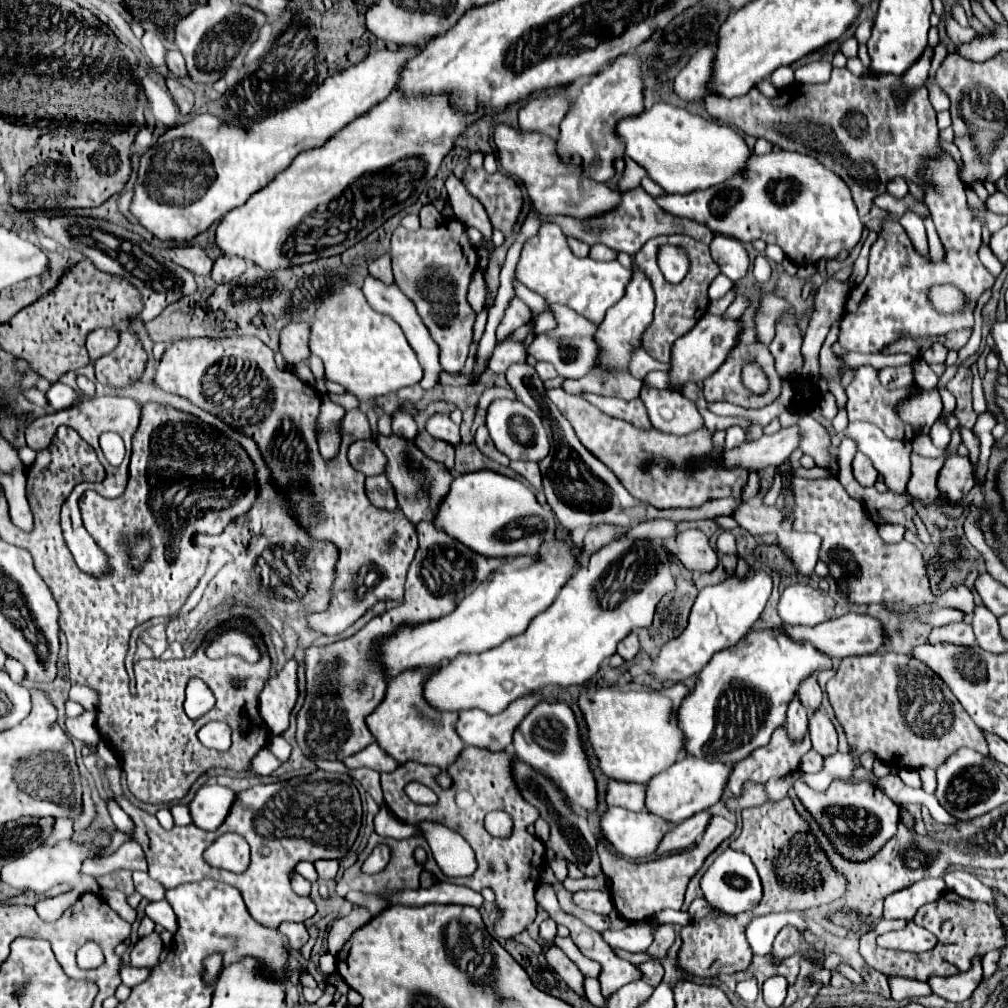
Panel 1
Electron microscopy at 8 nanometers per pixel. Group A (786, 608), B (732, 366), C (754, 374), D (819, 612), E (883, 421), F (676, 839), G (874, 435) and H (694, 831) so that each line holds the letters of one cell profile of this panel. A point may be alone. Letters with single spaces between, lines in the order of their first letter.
A D
B
C
E
F H
G

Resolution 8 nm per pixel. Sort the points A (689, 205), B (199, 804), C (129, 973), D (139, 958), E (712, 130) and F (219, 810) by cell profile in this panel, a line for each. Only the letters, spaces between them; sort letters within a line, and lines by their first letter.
A
B F
C
D
E

